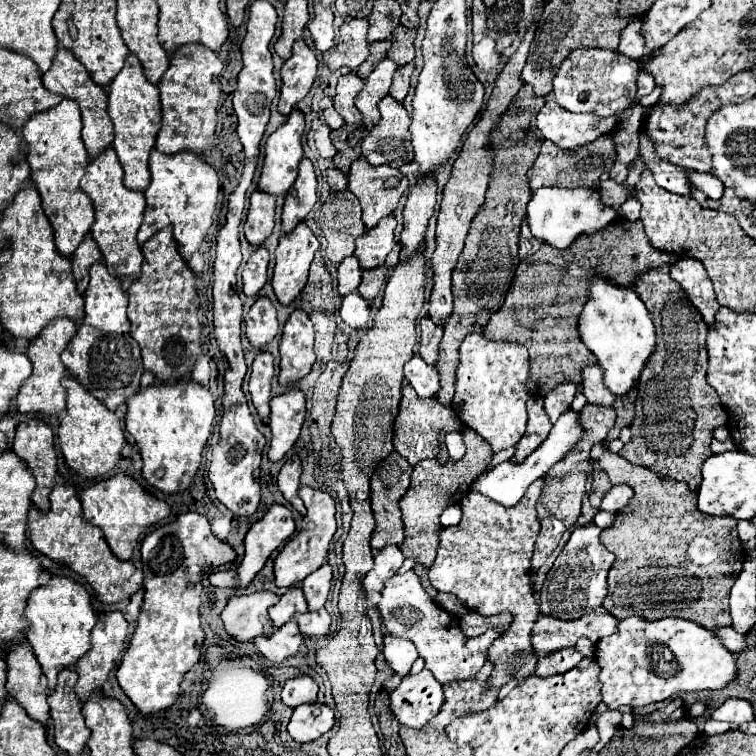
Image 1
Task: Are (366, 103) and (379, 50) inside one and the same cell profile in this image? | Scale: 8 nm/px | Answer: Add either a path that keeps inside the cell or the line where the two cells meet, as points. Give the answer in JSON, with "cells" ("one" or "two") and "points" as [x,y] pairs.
{"cells":"two","points":[[364,80],[367,80],[367,77],[369,77],[369,75],[373,72],[373,69],[375,69],[375,67],[383,59],[387,58]]}

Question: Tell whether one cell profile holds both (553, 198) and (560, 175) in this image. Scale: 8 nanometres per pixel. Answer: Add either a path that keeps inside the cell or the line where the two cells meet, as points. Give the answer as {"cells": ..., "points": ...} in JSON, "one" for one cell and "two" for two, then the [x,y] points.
{"cells":"two","points":[[532,194],[535,191],[538,191],[539,189],[547,187],[567,189],[588,187],[588,190],[599,190]]}

